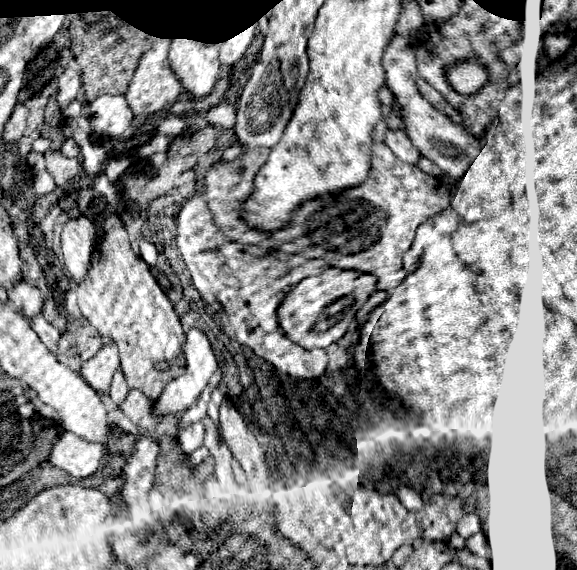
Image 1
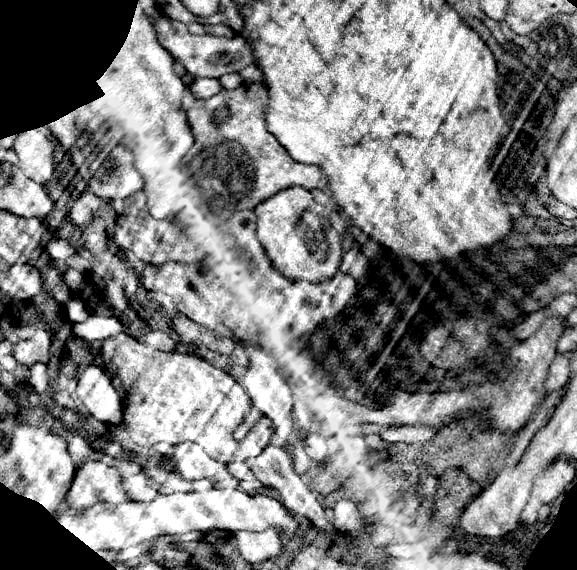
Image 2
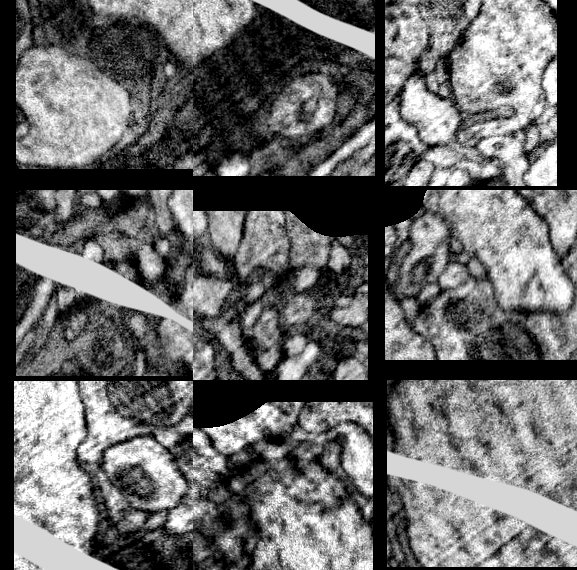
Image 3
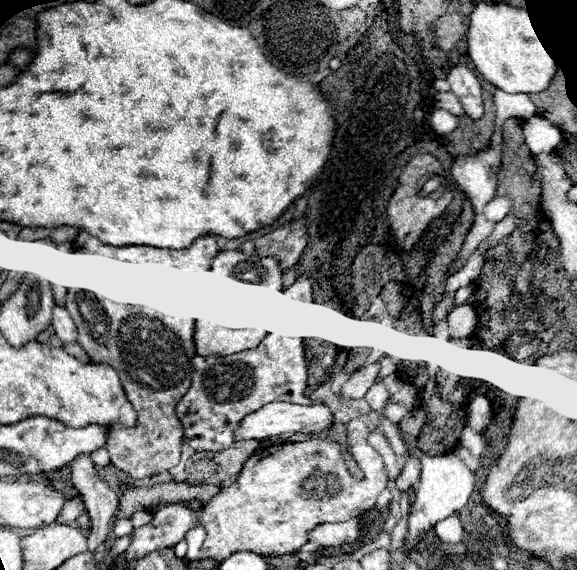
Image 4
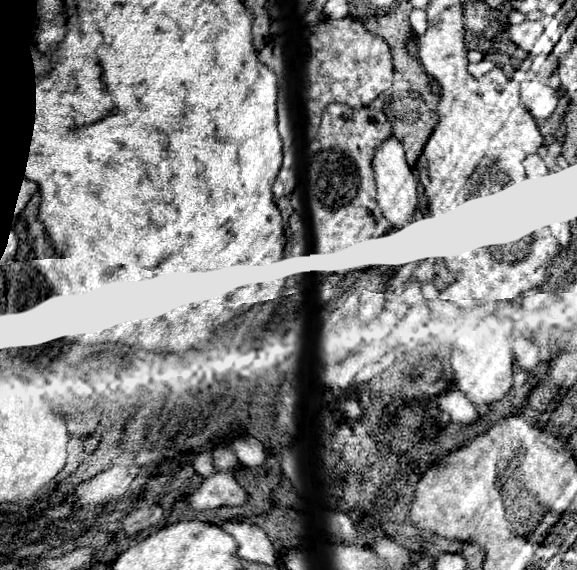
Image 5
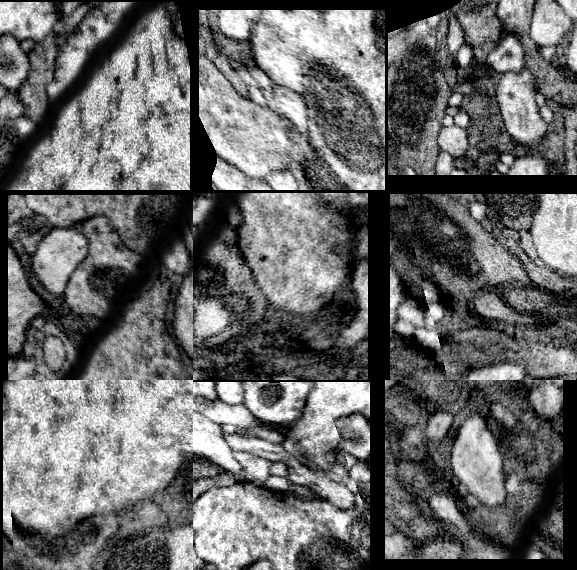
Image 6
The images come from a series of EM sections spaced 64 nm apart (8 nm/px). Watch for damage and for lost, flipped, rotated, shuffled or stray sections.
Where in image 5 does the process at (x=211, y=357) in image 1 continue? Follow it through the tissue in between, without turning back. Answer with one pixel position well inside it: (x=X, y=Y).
(x=395, y=183)

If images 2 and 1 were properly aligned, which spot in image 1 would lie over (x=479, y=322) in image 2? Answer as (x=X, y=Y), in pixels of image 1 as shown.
(x=399, y=459)

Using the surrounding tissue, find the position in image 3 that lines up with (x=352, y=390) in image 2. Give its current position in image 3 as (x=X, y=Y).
(x=40, y=207)

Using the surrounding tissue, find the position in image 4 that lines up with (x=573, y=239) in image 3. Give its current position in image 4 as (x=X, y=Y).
(x=103, y=446)

